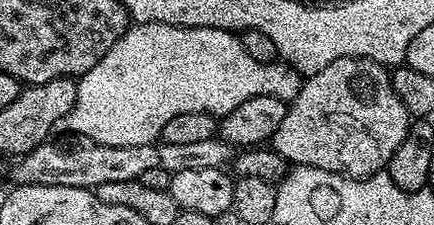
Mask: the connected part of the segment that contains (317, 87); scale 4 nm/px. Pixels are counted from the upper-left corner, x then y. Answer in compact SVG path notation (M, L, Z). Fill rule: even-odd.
M341 57L332 63L322 64L316 75L302 80L295 98L290 100L285 121L277 125L277 133L269 140L272 151L281 153L288 164L300 167L316 167L345 175L348 179L365 179L384 170L387 162L397 153L397 145L405 141L405 133L413 117L401 105L401 97L391 88L391 71L384 64L371 59Z

